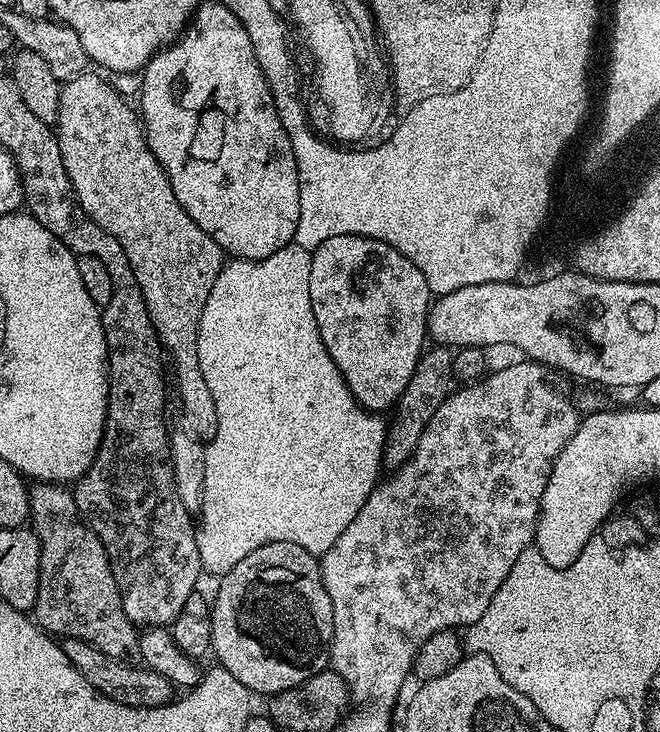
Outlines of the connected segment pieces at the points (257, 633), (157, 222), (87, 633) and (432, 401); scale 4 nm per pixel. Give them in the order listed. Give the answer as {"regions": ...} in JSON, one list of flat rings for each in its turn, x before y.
{"regions":[[[270,542,266,546,258,546,258,550,254,550,254,554,246,554,246,558,242,558,242,562,238,562,238,566,234,566,234,570,219,577,217,584,220,585,216,588,216,597,213,595,210,600,212,606,212,647,210,652,213,657,216,655,215,663,221,668,230,670,230,674,234,674,234,678,238,678,238,682,242,682,242,686,246,686,249,692,253,694,261,692,264,698,271,698,282,690,290,690,294,686,306,682,314,674,323,672,329,667,332,631,334,630,334,606,330,606,330,594,326,594,324,589,319,559,312,553,294,542]],[[92,70,80,72,74,78,63,81,60,86,57,120,54,125,56,141,62,154,62,166,76,195,76,201,82,210,106,234,118,238,118,246,126,250,126,258,132,267,136,284,142,290,146,310,152,319,152,325,165,353,172,355,172,368,176,371,176,396,180,399,180,412,184,415,187,431,195,434,201,441,207,442,218,430,218,410,214,410,214,398,202,378,198,366,198,330,202,318,202,306,206,306,206,294,214,286,221,268,226,263,226,254,182,210,166,170,154,158,148,149,148,140,144,136,144,126,137,109,132,108,125,97,112,89,109,81,103,76,95,76]],[[33,483,28,489,28,514,40,543,36,623,53,637,81,640,115,660,135,661,140,655,137,629,122,610,106,550,81,516,75,495,63,484]],[[432,346,420,353,420,361,414,366,414,374,410,374,410,382,406,382,406,390,402,390,391,409,392,420,390,416,386,424,382,461,385,469,401,468,410,459,418,446,418,438,422,438,422,430,426,430,426,422,430,422,434,410,448,397,454,384,452,354,453,349,447,346]]]}

